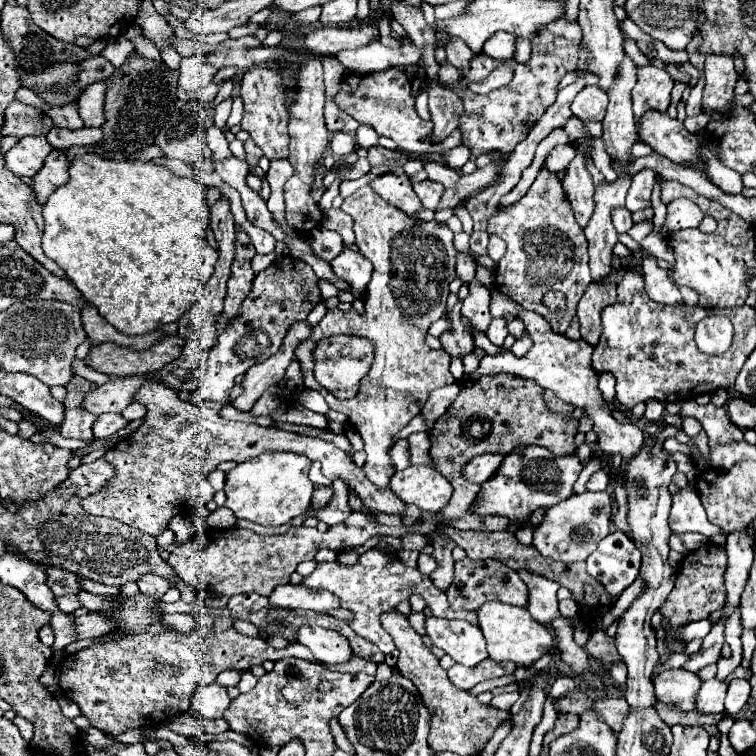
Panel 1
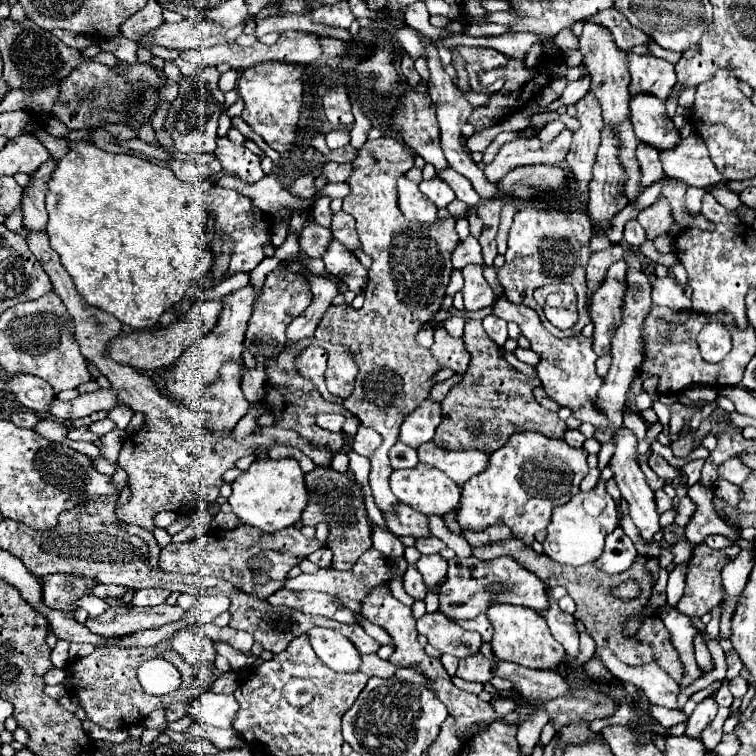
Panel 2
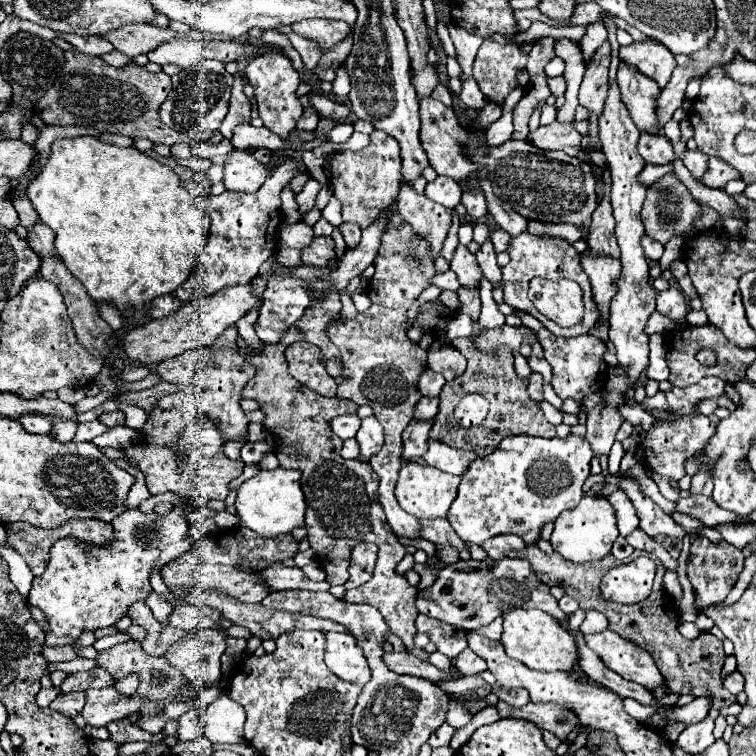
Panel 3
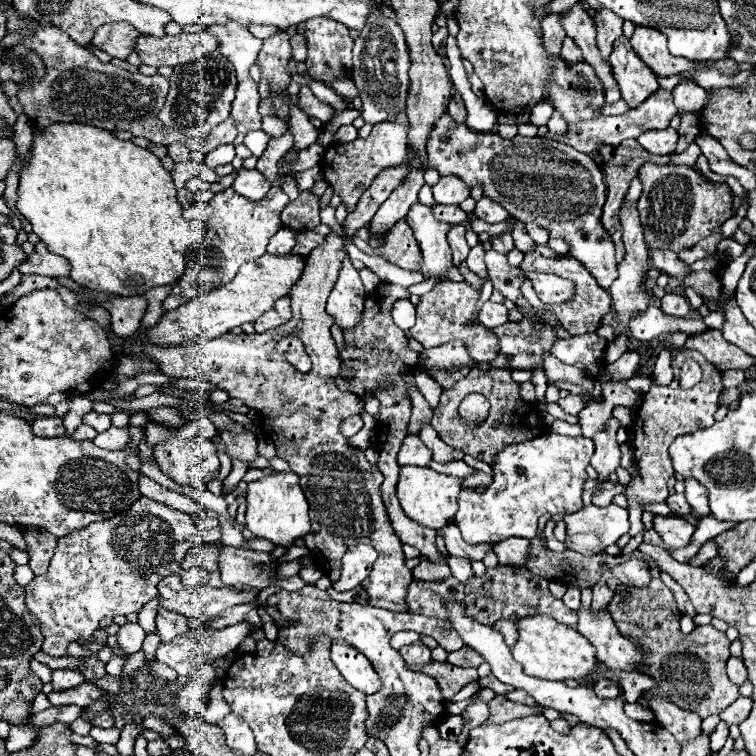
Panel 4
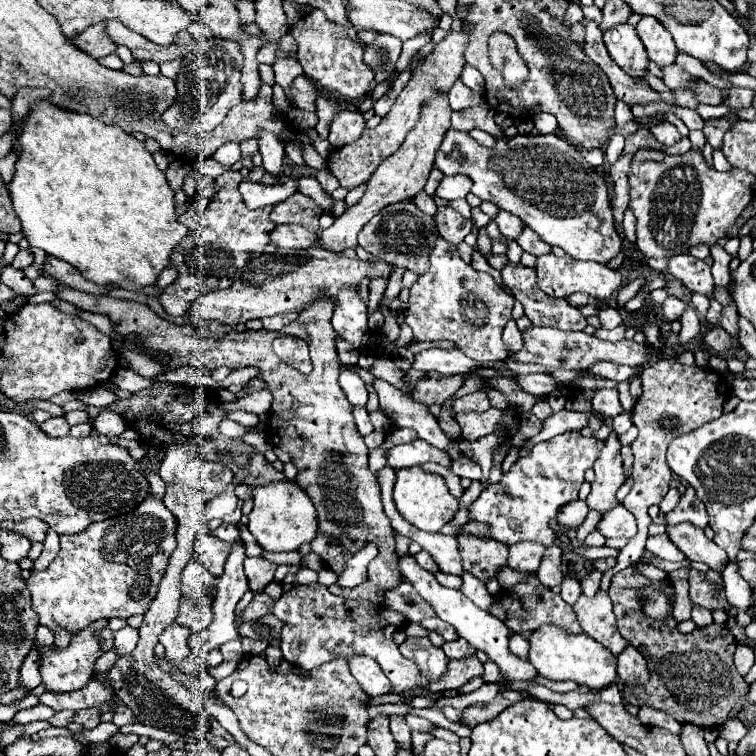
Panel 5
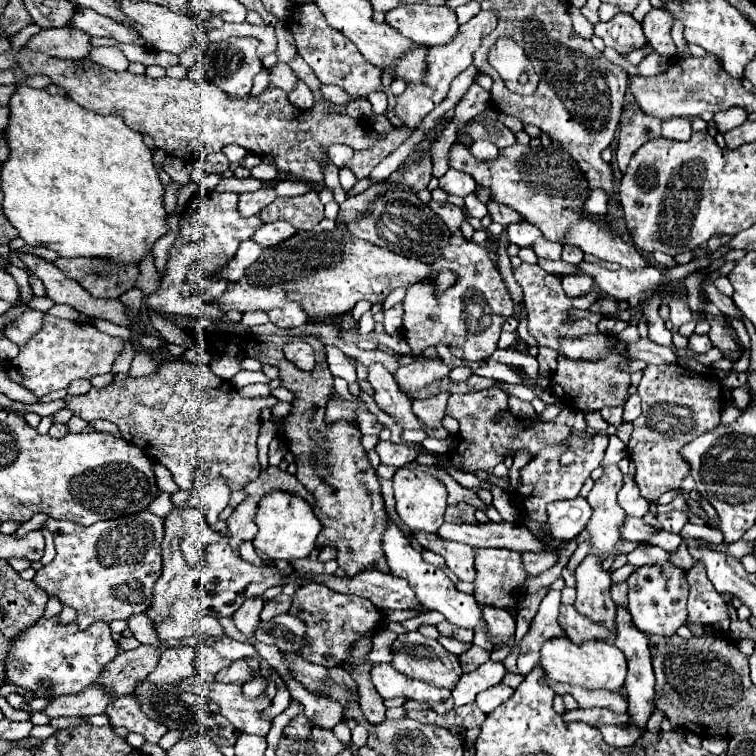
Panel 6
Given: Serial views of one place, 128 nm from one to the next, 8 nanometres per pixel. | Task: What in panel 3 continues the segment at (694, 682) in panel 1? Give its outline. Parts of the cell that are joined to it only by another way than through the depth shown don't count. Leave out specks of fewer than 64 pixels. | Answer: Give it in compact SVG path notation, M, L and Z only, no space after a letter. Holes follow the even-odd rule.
M612 630L586 634L584 640L588 648L594 650L602 658L602 662L622 678L638 682L648 690L664 684L664 678L658 672L654 658L632 640L626 640Z

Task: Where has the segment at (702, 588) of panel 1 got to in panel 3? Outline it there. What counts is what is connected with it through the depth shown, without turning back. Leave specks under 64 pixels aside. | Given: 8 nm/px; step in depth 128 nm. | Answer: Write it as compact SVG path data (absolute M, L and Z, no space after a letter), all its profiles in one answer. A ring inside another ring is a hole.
M702 536L696 542L692 542L690 558L688 558L688 578L694 586L696 606L710 606L710 604L722 602L730 594L742 568L744 568L744 556L740 548L728 544L726 540L720 540L718 544L714 544Z

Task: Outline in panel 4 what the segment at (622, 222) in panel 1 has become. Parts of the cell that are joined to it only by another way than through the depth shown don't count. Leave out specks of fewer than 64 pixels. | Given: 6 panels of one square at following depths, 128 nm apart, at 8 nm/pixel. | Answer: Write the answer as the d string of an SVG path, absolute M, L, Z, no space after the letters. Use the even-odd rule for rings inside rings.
M652 252L652 264L662 272L662 274L668 274L676 280L684 280L692 270L686 262L682 262L678 258L678 254L674 252Z

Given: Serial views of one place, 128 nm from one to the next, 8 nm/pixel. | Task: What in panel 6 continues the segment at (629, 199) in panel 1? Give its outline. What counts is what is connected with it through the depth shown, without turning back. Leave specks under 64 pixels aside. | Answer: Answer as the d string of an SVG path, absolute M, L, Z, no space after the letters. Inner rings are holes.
M676 118L662 122L662 136L674 140L688 140L692 134L692 120L690 118Z

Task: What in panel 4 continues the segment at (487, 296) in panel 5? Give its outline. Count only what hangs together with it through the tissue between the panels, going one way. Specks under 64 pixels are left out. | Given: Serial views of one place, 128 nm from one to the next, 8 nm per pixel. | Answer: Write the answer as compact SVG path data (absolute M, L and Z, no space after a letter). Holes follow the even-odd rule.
M420 202L410 208L406 220L414 230L414 236L424 254L424 270L428 274L442 274L446 270L452 270L454 268L452 250L446 242L450 226L446 222L436 220L430 208ZM436 278L434 288L420 296L416 306L416 324L410 328L410 336L416 338L424 348L434 348L452 340L462 340L472 360L492 362L500 356L500 338L492 328L482 326L478 320L472 320L476 314L476 304L480 300L480 290L474 290L466 282L452 282L446 278Z

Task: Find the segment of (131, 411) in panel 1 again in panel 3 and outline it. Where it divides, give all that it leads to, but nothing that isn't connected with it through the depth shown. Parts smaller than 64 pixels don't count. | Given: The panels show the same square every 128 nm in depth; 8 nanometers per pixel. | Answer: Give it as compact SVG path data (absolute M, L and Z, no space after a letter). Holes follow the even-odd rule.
M116 410L116 412L104 412L104 414L100 414L98 420L102 424L106 424L108 428L112 428L112 426L122 426L126 422L126 416L124 416L122 410Z

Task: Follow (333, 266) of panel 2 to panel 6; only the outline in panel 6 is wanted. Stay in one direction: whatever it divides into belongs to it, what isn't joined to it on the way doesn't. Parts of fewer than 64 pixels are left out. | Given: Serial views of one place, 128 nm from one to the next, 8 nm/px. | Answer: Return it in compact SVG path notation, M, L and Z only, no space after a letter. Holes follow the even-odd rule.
M272 222L272 224L264 224L262 228L258 228L252 236L252 240L256 244L260 244L262 248L266 246L274 246L284 242L288 236L296 234L296 228L292 228L292 224L288 222Z

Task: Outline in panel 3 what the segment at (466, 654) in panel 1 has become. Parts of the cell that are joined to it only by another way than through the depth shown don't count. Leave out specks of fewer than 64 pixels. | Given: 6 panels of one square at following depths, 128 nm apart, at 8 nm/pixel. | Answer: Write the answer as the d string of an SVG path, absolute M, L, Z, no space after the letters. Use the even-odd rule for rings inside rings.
M418 616L416 630L428 634L430 640L436 644L436 648L452 658L456 658L468 646L464 630L452 628L450 624L444 624L440 620L432 620L430 616Z

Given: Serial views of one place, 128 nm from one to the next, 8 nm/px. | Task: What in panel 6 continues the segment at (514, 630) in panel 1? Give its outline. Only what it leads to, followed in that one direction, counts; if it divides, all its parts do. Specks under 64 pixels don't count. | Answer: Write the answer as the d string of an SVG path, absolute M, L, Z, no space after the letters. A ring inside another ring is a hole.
M566 636L548 640L540 650L540 664L548 678L564 684L582 686L588 690L604 688L604 690L620 692L624 688L624 680L628 674L626 656L620 652L620 648L616 648L612 642L606 640L590 640L580 646L572 644Z

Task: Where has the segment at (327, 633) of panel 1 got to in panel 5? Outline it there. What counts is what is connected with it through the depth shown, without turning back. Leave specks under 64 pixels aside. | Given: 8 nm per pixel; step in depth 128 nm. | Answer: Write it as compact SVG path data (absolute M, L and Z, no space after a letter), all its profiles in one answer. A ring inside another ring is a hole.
M352 656L348 658L348 664L350 672L356 676L356 682L364 692L368 692L368 696L374 698L392 692L392 684L376 660L368 656Z

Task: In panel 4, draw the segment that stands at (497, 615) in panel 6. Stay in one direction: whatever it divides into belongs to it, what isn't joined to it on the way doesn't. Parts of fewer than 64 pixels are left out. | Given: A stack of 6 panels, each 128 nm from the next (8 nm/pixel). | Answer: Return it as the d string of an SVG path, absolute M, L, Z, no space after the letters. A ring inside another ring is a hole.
M450 558L448 566L450 566L450 570L452 570L452 576L454 576L458 582L466 582L470 576L474 576L472 566L470 566L470 562L468 562L468 560Z

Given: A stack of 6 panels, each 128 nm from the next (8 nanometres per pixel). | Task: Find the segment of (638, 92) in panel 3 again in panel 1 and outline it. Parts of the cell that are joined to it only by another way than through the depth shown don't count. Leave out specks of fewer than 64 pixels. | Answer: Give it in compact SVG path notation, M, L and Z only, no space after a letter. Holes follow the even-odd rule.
M648 110L640 118L638 136L642 142L652 146L658 154L678 164L692 164L698 168L700 142L690 134L680 120L670 118L666 112Z

